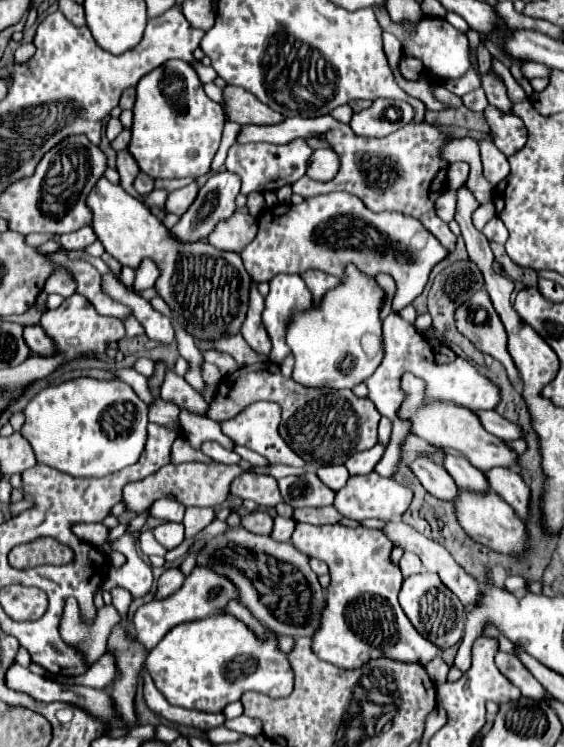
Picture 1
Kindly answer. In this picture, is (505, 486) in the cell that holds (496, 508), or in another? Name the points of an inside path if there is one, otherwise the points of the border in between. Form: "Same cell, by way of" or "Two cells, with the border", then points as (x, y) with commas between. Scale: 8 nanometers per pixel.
Two cells, with the border (490, 490), (493, 490), (501, 499), (504, 499), (515, 510), (515, 513), (517, 513), (517, 515), (525, 522)

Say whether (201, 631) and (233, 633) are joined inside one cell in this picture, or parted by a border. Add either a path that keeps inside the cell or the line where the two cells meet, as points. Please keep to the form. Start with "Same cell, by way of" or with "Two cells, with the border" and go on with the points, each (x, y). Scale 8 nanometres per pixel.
Same cell, by way of (215, 642)

